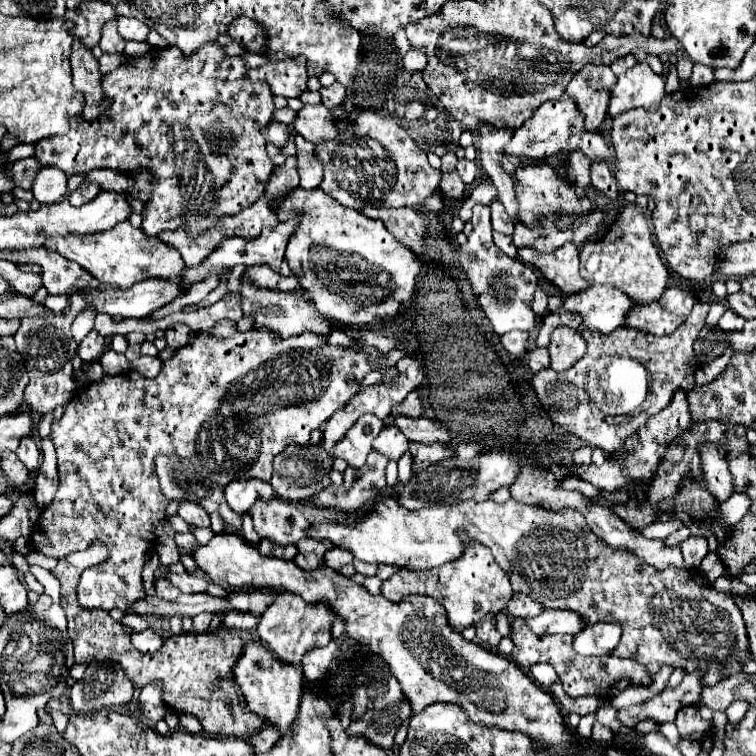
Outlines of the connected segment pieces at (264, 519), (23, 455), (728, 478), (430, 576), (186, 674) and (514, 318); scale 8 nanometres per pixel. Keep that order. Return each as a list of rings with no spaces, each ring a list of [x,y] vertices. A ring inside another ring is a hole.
[[[258,498],[248,514],[252,516],[254,530],[262,538],[270,538],[278,546],[296,544],[300,538],[306,536],[304,530],[308,530],[308,520],[300,514],[300,510],[280,498]]]
[[[34,438],[22,440],[20,446],[18,446],[18,450],[16,450],[16,454],[18,454],[18,458],[26,464],[26,468],[28,468],[30,472],[38,468],[38,464],[40,464],[40,450],[38,450]]]
[[[706,442],[698,446],[700,452],[700,468],[702,468],[702,480],[706,490],[718,500],[724,502],[732,496],[734,486],[732,486],[732,474],[728,470],[728,442]]]
[[[460,530],[458,536],[464,542],[464,554],[458,560],[432,570],[398,568],[398,572],[382,582],[382,594],[386,598],[392,598],[392,602],[400,602],[400,598],[408,594],[430,596],[446,608],[450,626],[456,632],[462,632],[464,628],[474,626],[486,614],[502,612],[512,598],[512,586],[506,572],[494,562],[490,550],[484,544],[468,538],[466,530]]]
[[[94,540],[86,550],[82,552],[72,552],[70,556],[66,556],[64,560],[58,562],[58,566],[52,570],[52,574],[56,576],[56,580],[60,582],[60,602],[66,610],[66,618],[68,618],[68,634],[74,642],[74,660],[76,664],[88,664],[88,660],[94,658],[116,658],[128,678],[134,682],[136,688],[144,688],[152,682],[158,682],[162,686],[162,702],[168,710],[176,710],[176,712],[188,712],[194,714],[204,732],[212,734],[212,736],[250,736],[256,734],[262,726],[264,726],[264,718],[260,718],[258,714],[252,714],[248,710],[248,706],[214,706],[214,670],[210,672],[208,678],[204,678],[206,674],[194,674],[188,668],[188,660],[212,660],[218,658],[218,648],[226,648],[226,642],[236,638],[240,640],[238,632],[234,630],[216,630],[216,632],[204,632],[204,634],[178,634],[178,636],[168,636],[164,640],[164,646],[160,648],[160,652],[154,654],[142,654],[138,652],[132,642],[130,642],[130,634],[132,628],[124,626],[122,622],[112,620],[106,612],[100,610],[82,610],[78,600],[76,600],[76,586],[80,580],[80,574],[86,568],[98,566],[102,562],[108,560],[108,548],[104,546],[104,542]]]
[[[474,204],[472,208],[472,234],[467,243],[460,246],[459,258],[462,268],[468,274],[468,280],[478,296],[478,304],[486,312],[488,320],[494,322],[494,332],[498,336],[512,330],[530,332],[536,324],[536,314],[532,312],[532,298],[538,288],[538,278],[530,266],[520,260],[508,258],[493,242],[492,224],[490,224],[490,206]]]

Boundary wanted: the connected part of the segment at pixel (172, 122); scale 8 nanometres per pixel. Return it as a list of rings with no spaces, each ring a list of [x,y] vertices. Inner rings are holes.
[[[208,42],[204,46],[200,46],[198,50],[194,50],[192,54],[182,54],[176,46],[168,46],[164,50],[152,50],[142,58],[130,58],[126,60],[122,66],[118,66],[114,72],[110,72],[108,76],[102,78],[102,90],[108,98],[112,98],[110,109],[94,120],[81,120],[81,116],[73,116],[70,118],[70,131],[64,136],[48,136],[42,138],[36,144],[36,158],[42,162],[42,166],[56,166],[66,174],[90,172],[96,168],[110,168],[116,172],[130,172],[132,168],[140,168],[140,166],[148,166],[156,172],[158,176],[158,186],[156,192],[152,196],[152,200],[146,204],[144,208],[144,222],[142,222],[142,230],[148,236],[156,236],[164,230],[176,230],[178,226],[184,226],[188,230],[188,234],[196,236],[202,234],[204,230],[208,230],[208,226],[216,224],[216,218],[220,218],[222,214],[234,214],[240,212],[242,208],[248,208],[250,204],[254,204],[254,198],[260,198],[260,194],[264,192],[264,188],[268,186],[270,174],[274,172],[274,164],[270,162],[268,154],[266,154],[266,140],[262,136],[262,128],[272,120],[272,114],[276,110],[274,102],[272,102],[272,92],[270,86],[266,82],[252,82],[248,78],[248,66],[242,58],[238,56],[228,56],[224,54],[222,46],[218,42]]]

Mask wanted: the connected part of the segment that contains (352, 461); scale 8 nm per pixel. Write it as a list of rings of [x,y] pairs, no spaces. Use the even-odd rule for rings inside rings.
[[[364,414],[364,418],[358,418],[352,430],[344,434],[334,446],[332,454],[334,458],[346,460],[352,468],[360,468],[366,462],[366,456],[372,450],[372,440],[380,434],[384,428],[384,422],[376,418],[374,414]]]

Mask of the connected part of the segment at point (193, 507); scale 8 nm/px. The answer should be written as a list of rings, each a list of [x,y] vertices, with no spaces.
[[[182,502],[178,508],[178,516],[182,516],[190,526],[210,528],[210,516],[202,510],[202,506],[194,502]]]

